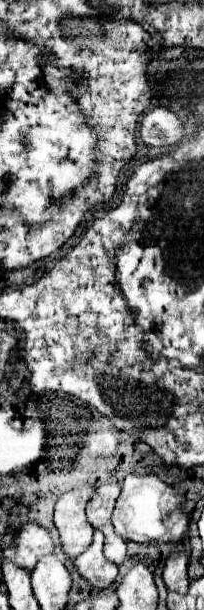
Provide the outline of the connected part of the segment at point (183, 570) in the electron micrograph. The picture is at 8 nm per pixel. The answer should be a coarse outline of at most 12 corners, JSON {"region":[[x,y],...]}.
{"region":[[172,554],[164,566],[170,592],[188,592],[188,558]]}

